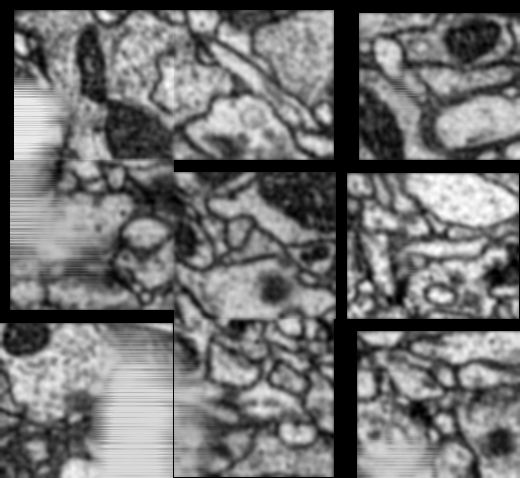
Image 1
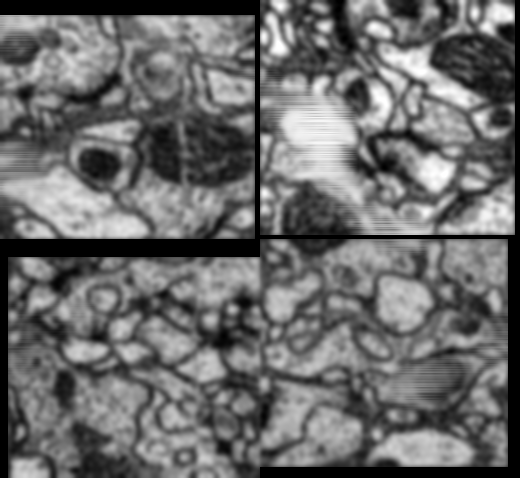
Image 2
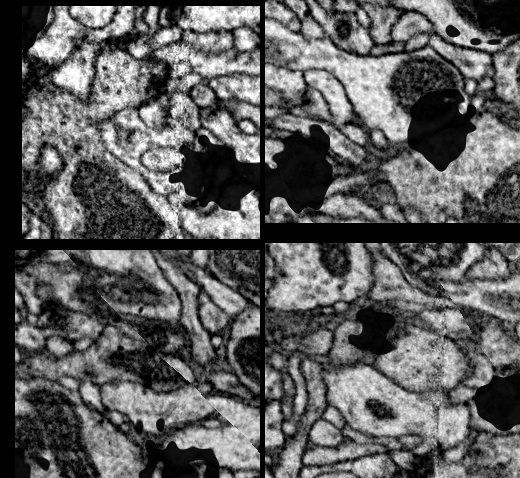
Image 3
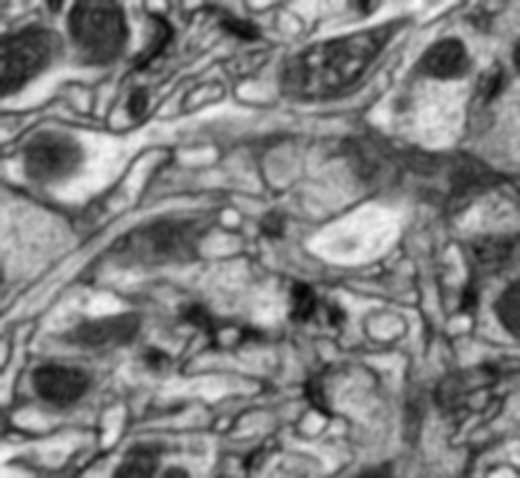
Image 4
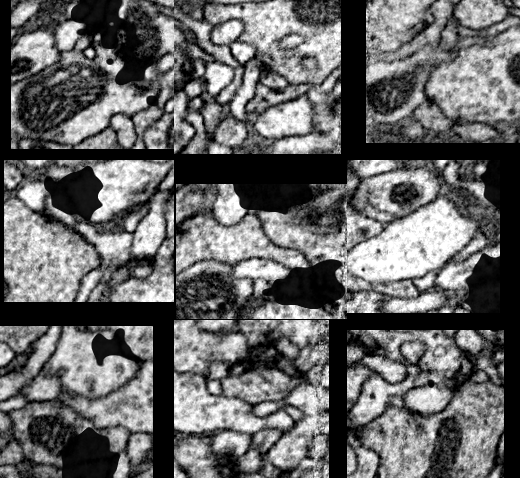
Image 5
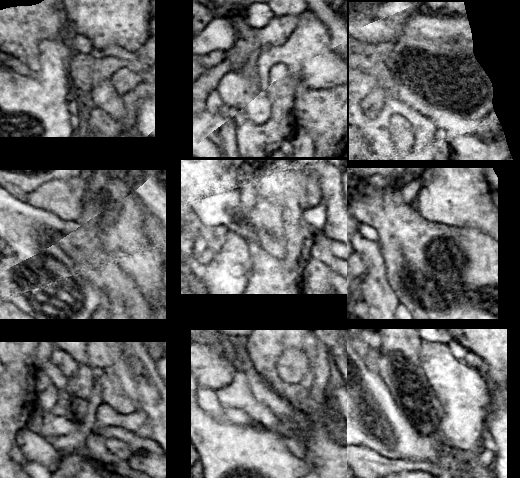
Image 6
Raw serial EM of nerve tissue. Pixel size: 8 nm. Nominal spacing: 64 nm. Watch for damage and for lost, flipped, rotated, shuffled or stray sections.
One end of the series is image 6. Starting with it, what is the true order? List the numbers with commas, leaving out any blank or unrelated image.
6, 3, 4, 1, 5, 2

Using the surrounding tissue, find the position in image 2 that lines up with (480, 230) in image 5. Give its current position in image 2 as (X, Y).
(24, 195)

